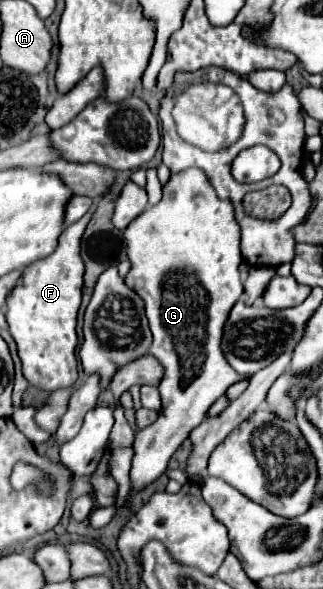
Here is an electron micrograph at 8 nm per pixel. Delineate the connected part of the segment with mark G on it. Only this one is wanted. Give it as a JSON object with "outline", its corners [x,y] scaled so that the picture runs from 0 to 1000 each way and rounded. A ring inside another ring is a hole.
{"outline":[[[601,285],[533,295],[502,323],[502,340],[452,353],[384,390],[409,448],[384,479],[452,516],[452,537],[477,567],[464,598],[508,625],[502,649],[489,652],[502,676],[489,713],[427,730],[409,754],[415,778],[396,842],[421,842],[483,818],[533,771],[588,740],[588,730],[638,710],[644,693],[718,652],[780,640],[731,635],[681,594],[693,547],[755,496],[737,462],[749,448],[743,384],[724,370],[718,343],[681,340],[638,295]]]}

